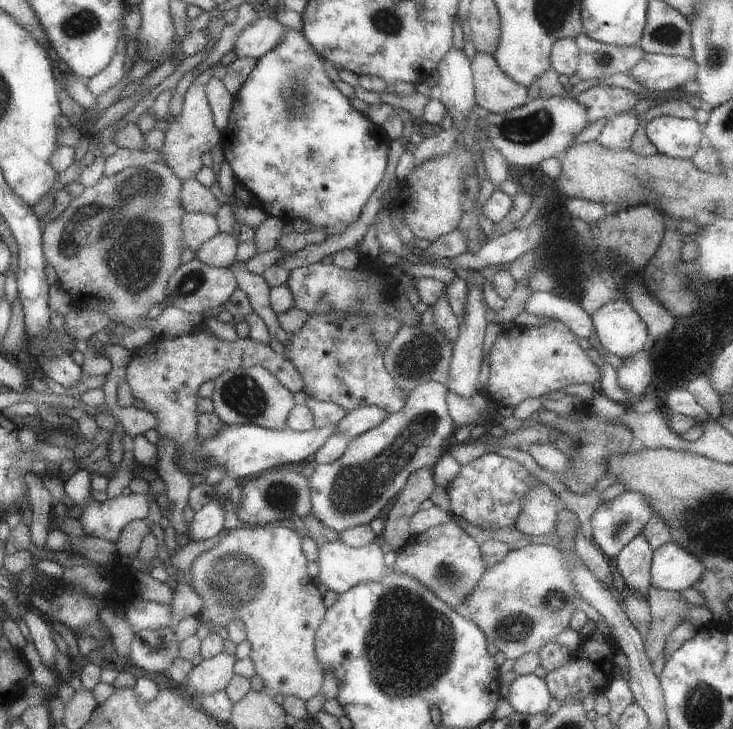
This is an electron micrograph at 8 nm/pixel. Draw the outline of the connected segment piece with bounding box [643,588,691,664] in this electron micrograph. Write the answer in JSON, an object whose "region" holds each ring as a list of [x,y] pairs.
{"region":[[[650,588],[648,604],[650,604],[652,622],[643,644],[644,652],[652,664],[663,652],[664,644],[680,625],[682,614],[690,608],[691,604],[684,602],[678,592],[666,592],[658,588]]]}

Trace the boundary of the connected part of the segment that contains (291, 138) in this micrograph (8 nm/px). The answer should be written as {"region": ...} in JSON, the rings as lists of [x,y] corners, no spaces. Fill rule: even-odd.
{"region":[[[290,29],[286,40],[282,44],[278,44],[270,54],[258,60],[255,69],[236,95],[236,106],[232,116],[223,125],[222,140],[224,140],[225,144],[221,147],[221,157],[226,158],[230,162],[235,176],[238,176],[238,179],[241,181],[241,185],[251,190],[258,199],[259,205],[270,215],[278,216],[286,222],[296,220],[296,218],[306,218],[306,220],[312,220],[312,226],[314,226],[315,231],[328,230],[330,234],[334,235],[344,232],[360,216],[360,212],[364,210],[364,206],[366,206],[366,202],[372,196],[372,192],[382,182],[384,170],[386,170],[386,164],[388,164],[390,138],[382,130],[381,126],[374,125],[368,118],[364,118],[358,110],[352,108],[348,98],[342,96],[342,92],[336,88],[334,80],[328,74],[331,65],[320,55],[309,42],[304,32]]]}

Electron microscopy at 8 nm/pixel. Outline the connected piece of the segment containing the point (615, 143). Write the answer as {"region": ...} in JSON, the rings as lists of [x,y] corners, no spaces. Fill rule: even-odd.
{"region":[[[629,111],[616,115],[606,122],[595,142],[608,149],[629,150],[639,123],[640,120]]]}

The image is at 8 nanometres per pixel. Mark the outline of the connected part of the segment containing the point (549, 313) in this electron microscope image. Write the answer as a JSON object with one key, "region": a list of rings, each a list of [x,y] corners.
{"region":[[[562,291],[556,295],[553,292],[533,292],[526,302],[525,311],[562,322],[576,337],[588,339],[594,330],[590,314],[580,306],[580,302],[566,297]]]}

